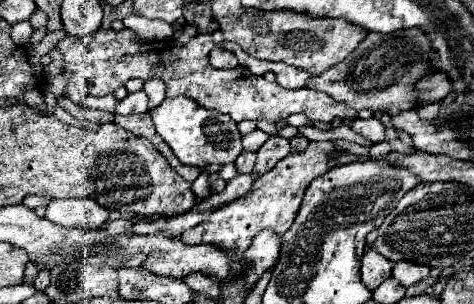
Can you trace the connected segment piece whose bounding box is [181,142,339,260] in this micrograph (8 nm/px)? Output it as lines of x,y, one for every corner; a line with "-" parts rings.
311,142
307,146
307,152
291,152
289,156
279,160
273,170
255,180
245,196
211,212
207,222
183,232
181,240
187,244
215,244
223,250
235,252
237,258
243,260
243,252
249,248
255,234
259,234
263,228
273,228
279,236
291,228
301,208
303,192
307,190
311,180
323,176
331,170
331,166
335,166
331,164
331,156
335,156
337,152
339,148
333,142

